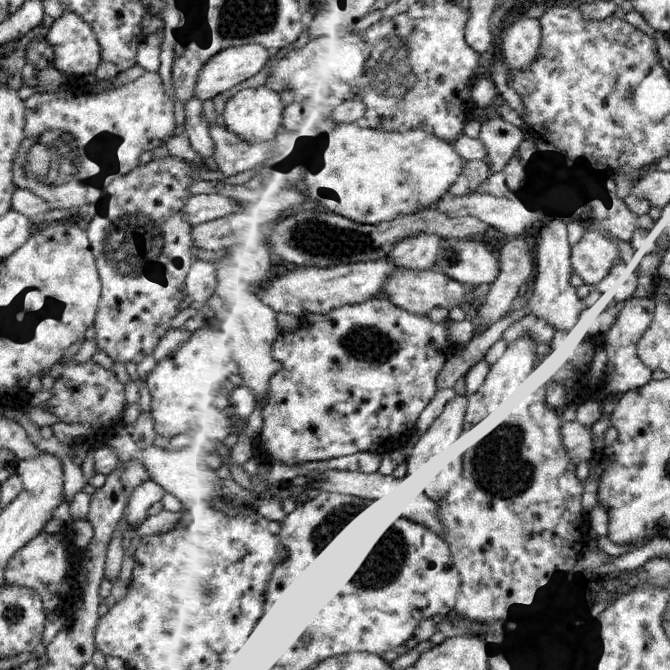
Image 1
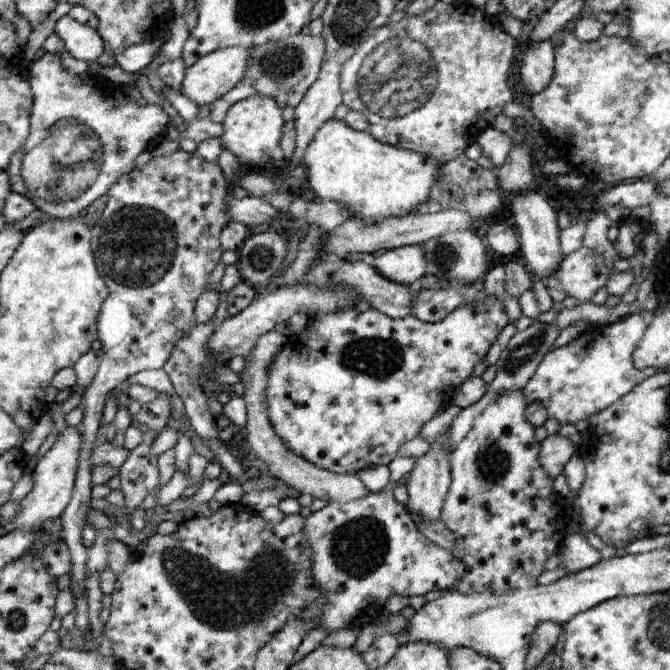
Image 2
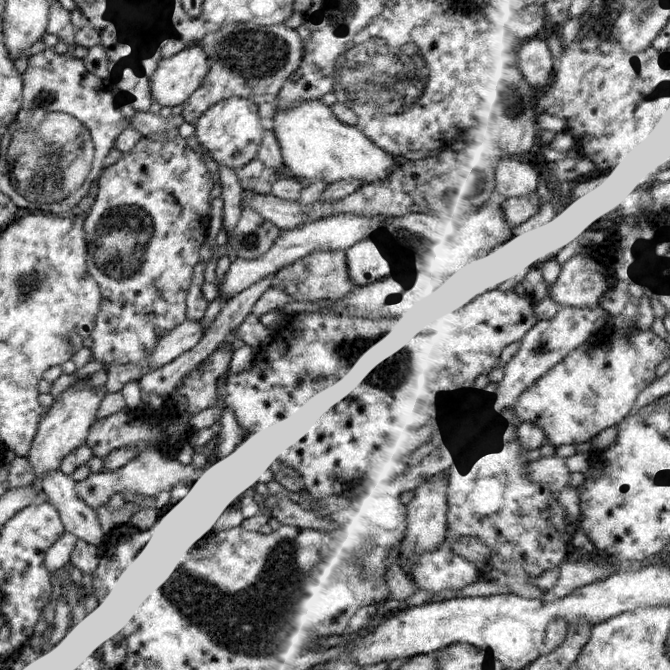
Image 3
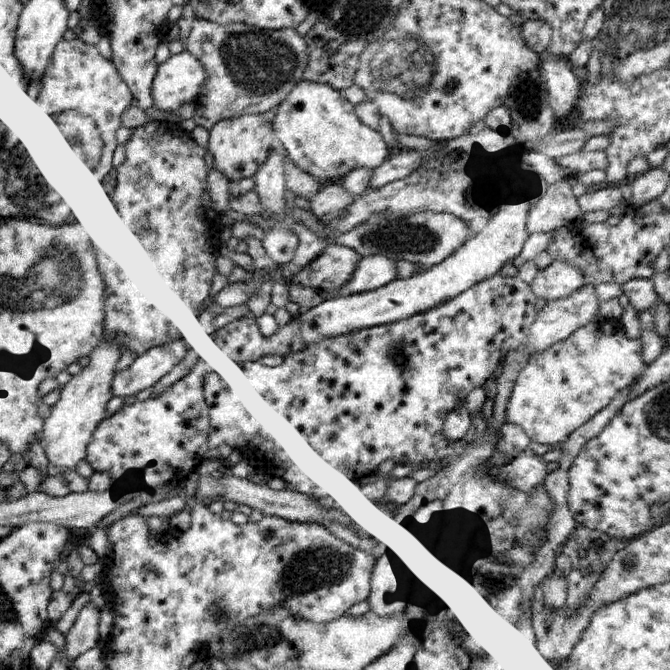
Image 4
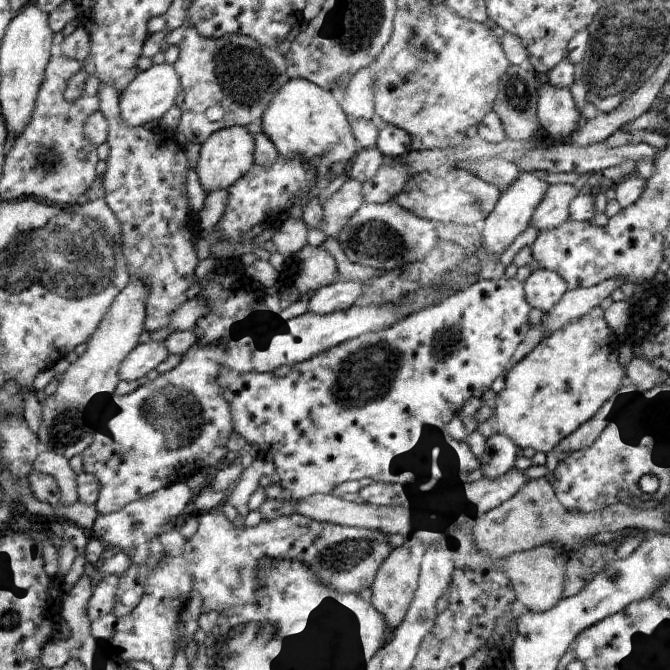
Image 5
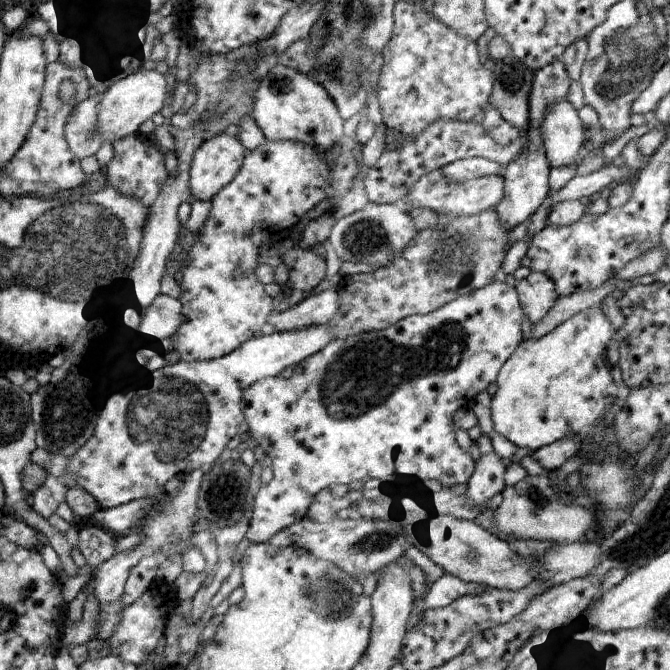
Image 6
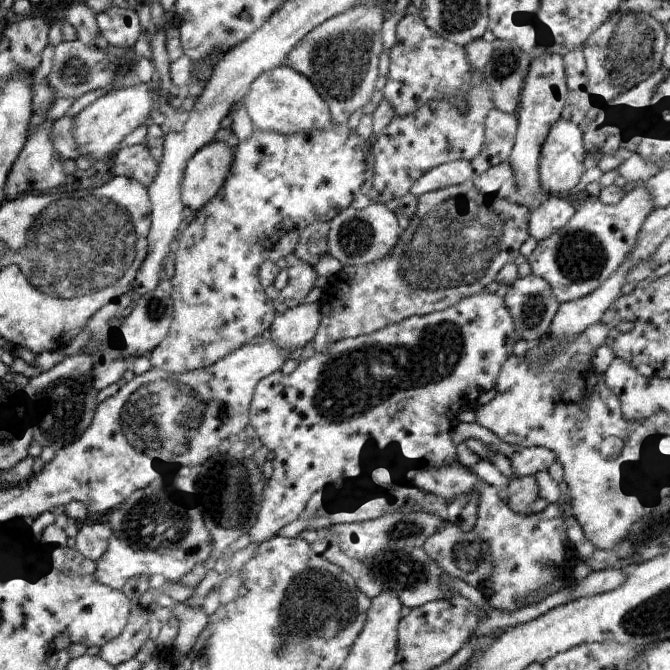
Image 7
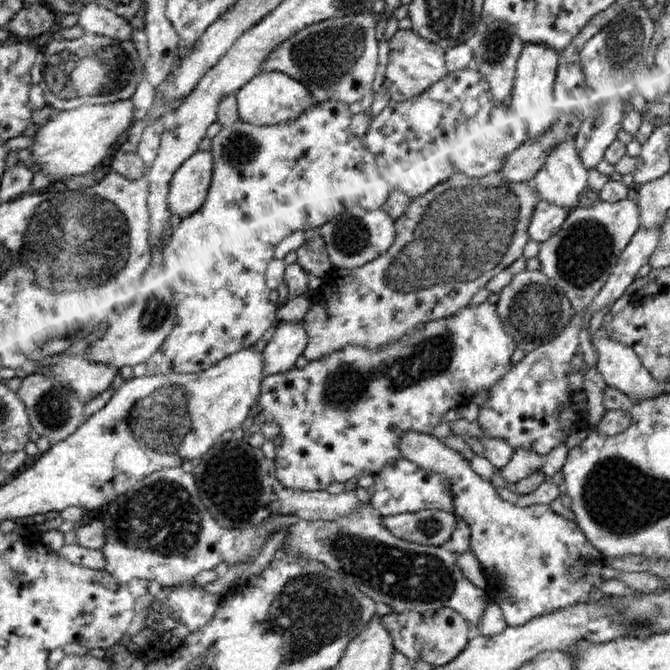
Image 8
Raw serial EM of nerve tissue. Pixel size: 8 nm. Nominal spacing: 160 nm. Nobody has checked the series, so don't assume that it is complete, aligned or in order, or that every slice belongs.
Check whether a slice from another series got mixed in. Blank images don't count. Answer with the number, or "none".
none

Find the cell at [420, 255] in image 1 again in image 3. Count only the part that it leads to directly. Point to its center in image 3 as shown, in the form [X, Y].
[370, 261]

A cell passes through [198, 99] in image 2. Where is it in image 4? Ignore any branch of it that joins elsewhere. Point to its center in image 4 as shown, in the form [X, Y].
[184, 76]

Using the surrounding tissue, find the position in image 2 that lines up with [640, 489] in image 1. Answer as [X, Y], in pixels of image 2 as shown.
[627, 484]

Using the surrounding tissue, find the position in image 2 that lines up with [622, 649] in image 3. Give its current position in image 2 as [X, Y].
[605, 637]

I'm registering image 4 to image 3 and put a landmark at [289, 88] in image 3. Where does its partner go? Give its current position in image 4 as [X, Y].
[310, 90]

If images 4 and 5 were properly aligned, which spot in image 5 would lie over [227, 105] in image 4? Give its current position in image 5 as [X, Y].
[221, 110]

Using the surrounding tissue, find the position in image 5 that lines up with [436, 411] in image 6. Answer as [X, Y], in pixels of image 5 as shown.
[436, 411]

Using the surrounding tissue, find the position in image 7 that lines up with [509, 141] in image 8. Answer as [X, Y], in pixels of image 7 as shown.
[504, 144]

